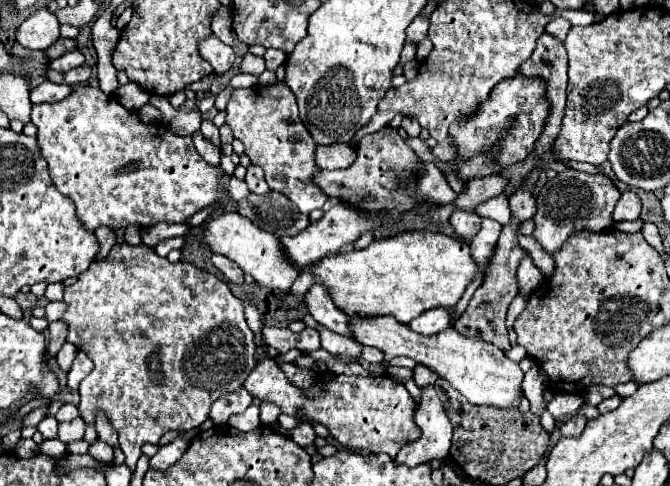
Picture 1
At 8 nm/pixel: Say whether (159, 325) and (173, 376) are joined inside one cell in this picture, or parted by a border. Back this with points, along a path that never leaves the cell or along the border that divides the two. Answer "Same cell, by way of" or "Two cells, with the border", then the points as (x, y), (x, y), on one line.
Same cell, by way of (179, 351)

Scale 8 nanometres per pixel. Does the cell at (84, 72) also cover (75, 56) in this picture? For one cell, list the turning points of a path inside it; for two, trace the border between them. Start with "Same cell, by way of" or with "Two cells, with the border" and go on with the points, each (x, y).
Two cells, with the border (49, 68), (53, 69), (54, 71), (59, 71), (60, 73), (67, 73), (68, 71), (75, 69), (76, 67), (81, 67), (82, 65), (85, 65)

